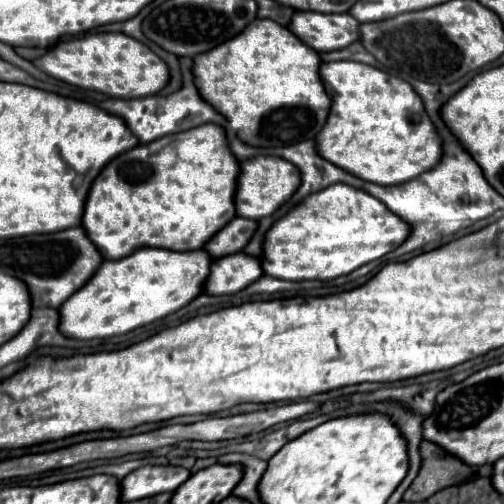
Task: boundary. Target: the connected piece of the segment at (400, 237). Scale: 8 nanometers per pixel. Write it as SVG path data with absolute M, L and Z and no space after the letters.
M339 183L311 193L265 235L263 273L275 279L329 281L347 275L397 249L409 237L409 225L363 189Z

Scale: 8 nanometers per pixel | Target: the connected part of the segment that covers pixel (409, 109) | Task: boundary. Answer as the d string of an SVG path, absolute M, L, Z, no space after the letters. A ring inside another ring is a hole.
M335 61L321 65L321 81L325 85L325 91L333 99L333 105L327 125L317 135L319 155L331 159L331 163L335 163L337 167L345 167L345 171L351 171L361 179L383 185L399 185L405 183L407 179L415 179L417 175L429 171L441 161L443 141L433 121L429 119L421 97L401 77L393 77L365 63Z

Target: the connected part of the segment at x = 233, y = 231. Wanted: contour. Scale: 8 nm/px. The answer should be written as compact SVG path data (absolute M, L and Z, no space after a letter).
M235 217L229 225L225 225L205 245L205 251L209 251L213 257L223 257L223 255L229 255L229 253L239 253L251 241L255 231L257 231L257 221L245 219L245 217Z

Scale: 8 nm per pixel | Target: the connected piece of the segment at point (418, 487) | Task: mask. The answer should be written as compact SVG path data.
M421 441L421 469L415 481L409 485L409 489L403 493L403 501L425 501L433 493L451 487L455 483L463 483L473 475L471 467L459 461L457 457L451 457L435 443Z

